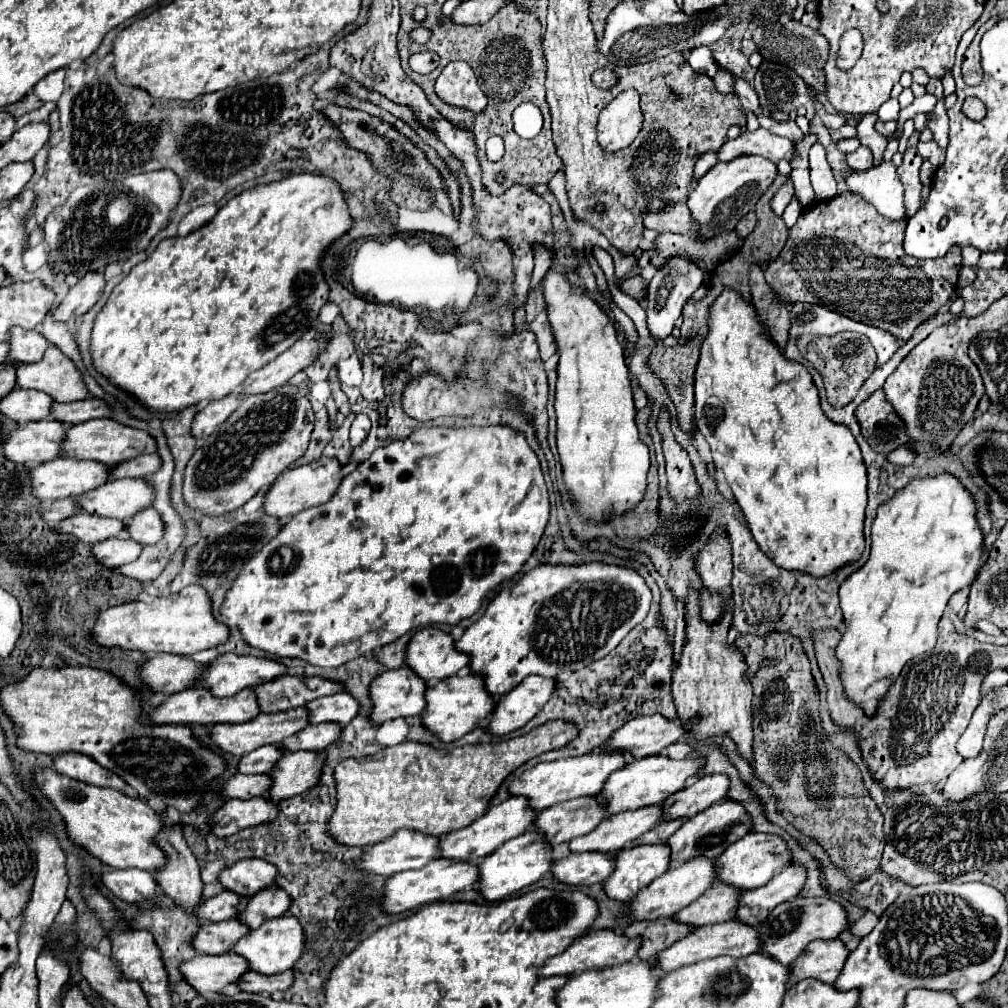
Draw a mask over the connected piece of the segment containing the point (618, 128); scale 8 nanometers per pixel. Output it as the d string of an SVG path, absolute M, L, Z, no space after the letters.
M629 89L617 95L599 115L597 139L605 151L621 151L633 143L643 125L639 93Z

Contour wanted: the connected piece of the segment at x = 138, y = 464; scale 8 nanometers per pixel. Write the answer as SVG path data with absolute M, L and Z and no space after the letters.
M157 453L153 455L141 455L133 461L125 461L111 469L109 479L121 479L121 477L149 477L161 467L161 457Z

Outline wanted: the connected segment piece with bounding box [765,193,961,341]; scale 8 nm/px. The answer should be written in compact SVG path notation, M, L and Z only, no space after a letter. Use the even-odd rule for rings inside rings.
M843 193L839 197L827 199L827 201L813 201L807 211L803 209L797 223L789 229L789 239L785 243L785 249L779 253L777 259L769 261L765 279L769 285L777 291L779 299L783 303L797 303L807 301L815 305L825 305L827 309L841 313L845 317L851 317L855 321L885 329L893 333L899 339L909 339L919 323L935 315L955 293L957 277L961 271L961 247L953 245L945 257L933 259L933 261L911 261L905 263L907 253L903 248L905 235L905 223L889 221L887 217L879 215L871 205L861 201L861 197L853 197L853 193ZM805 215L809 225L809 245L807 245L807 233L805 233Z

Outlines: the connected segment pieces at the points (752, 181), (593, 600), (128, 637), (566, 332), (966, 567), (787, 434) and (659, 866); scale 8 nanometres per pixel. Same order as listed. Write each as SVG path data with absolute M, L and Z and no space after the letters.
M739 155L731 161L717 163L713 169L709 169L697 181L695 191L691 189L687 199L687 207L691 209L693 219L699 221L701 225L699 231L701 237L709 239L719 233L735 229L739 219L755 207L759 197L769 189L769 185L775 181L777 175L779 175L777 165L761 155Z
M541 563L517 585L501 589L491 599L483 617L457 641L457 649L471 655L469 667L487 679L489 693L503 697L527 675L557 677L561 671L579 671L603 659L633 627L643 623L651 599L645 579L623 565Z
M201 585L185 587L167 597L155 597L151 603L129 601L103 611L95 625L95 641L103 647L139 649L143 653L175 653L193 655L203 649L217 647L229 639L229 627L213 617L209 593Z
M549 271L543 281L549 321L561 351L555 413L563 477L579 511L601 521L611 509L623 513L643 499L649 449L637 435L631 379L615 325L585 293L573 295L573 285L561 273Z
M949 471L939 475L913 477L903 489L899 489L877 509L877 517L871 527L871 555L863 567L853 571L841 583L839 589L845 621L845 633L837 645L841 681L849 699L859 703L867 715L875 713L879 699L891 685L881 683L881 679L895 681L909 659L933 649L937 639L937 623L947 607L949 597L955 591L969 587L985 565L989 555L975 513L975 497L959 481L959 477Z
M725 289L713 301L713 305L709 307L709 315L707 315L707 327L709 327L709 333L707 333L705 341L701 343L701 353L699 353L699 361L697 361L697 369L695 369L695 413L693 413L693 419L695 419L695 427L705 435L705 439L711 447L713 463L719 469L723 469L725 479L733 491L733 497L739 503L739 507L749 523L753 539L757 541L761 551L765 551L769 555L769 559L775 561L775 565L779 565L783 569L799 569L799 571L807 571L813 575L825 575L825 573L833 573L835 569L839 569L841 565L845 565L849 561L857 561L865 549L863 521L865 521L865 507L867 507L867 473L865 473L859 445L857 445L855 437L851 435L849 427L831 421L823 413L821 403L819 403L819 391L817 391L807 367L801 365L799 361L787 359L781 353L779 345L769 337L769 329L759 319L755 305L751 305L751 301L745 301L739 291Z
M631 845L629 849L621 849L613 877L605 881L605 893L617 901L631 901L639 889L667 873L669 863L669 845Z

